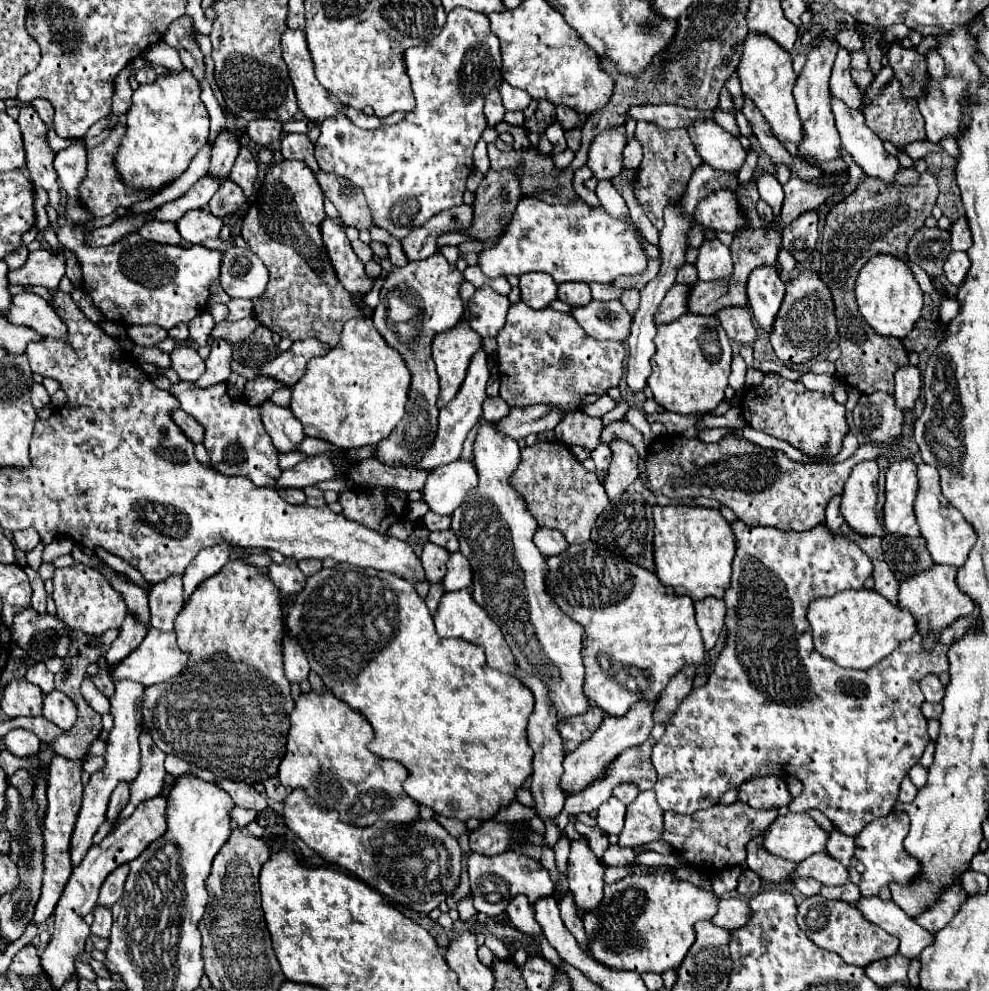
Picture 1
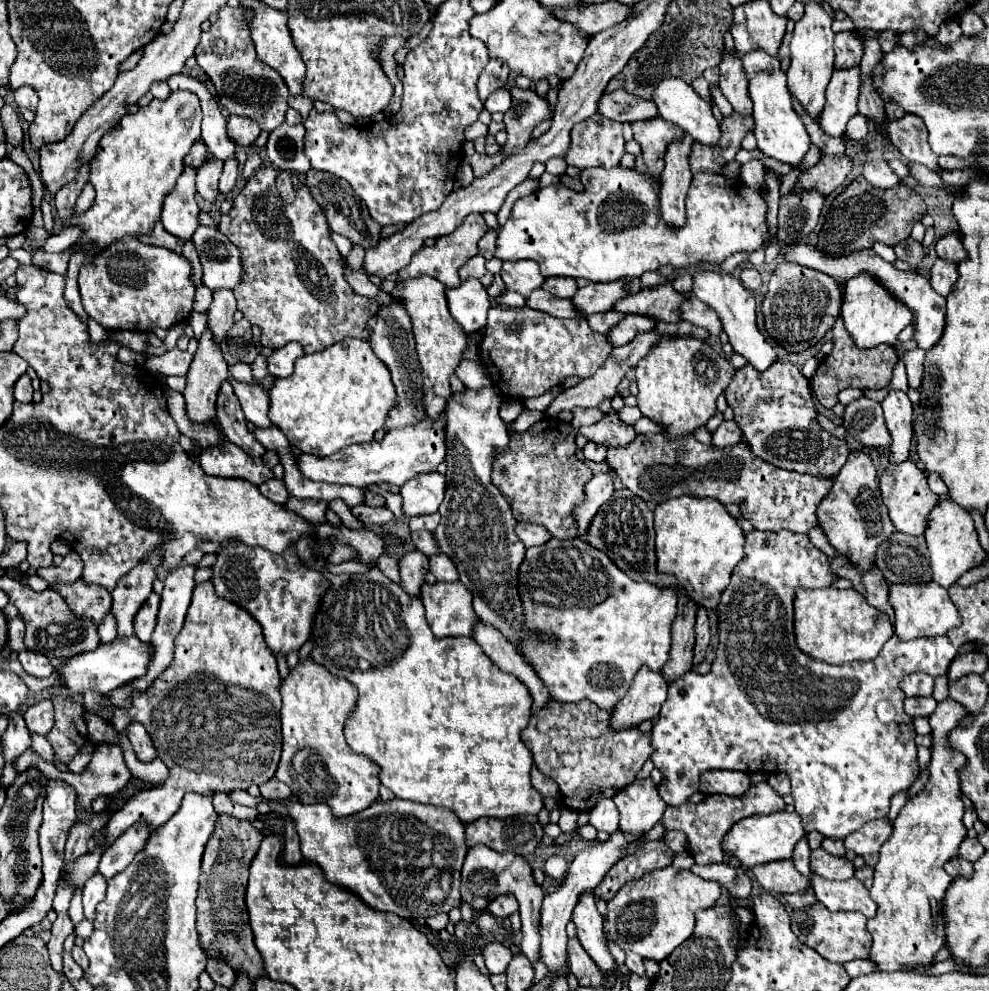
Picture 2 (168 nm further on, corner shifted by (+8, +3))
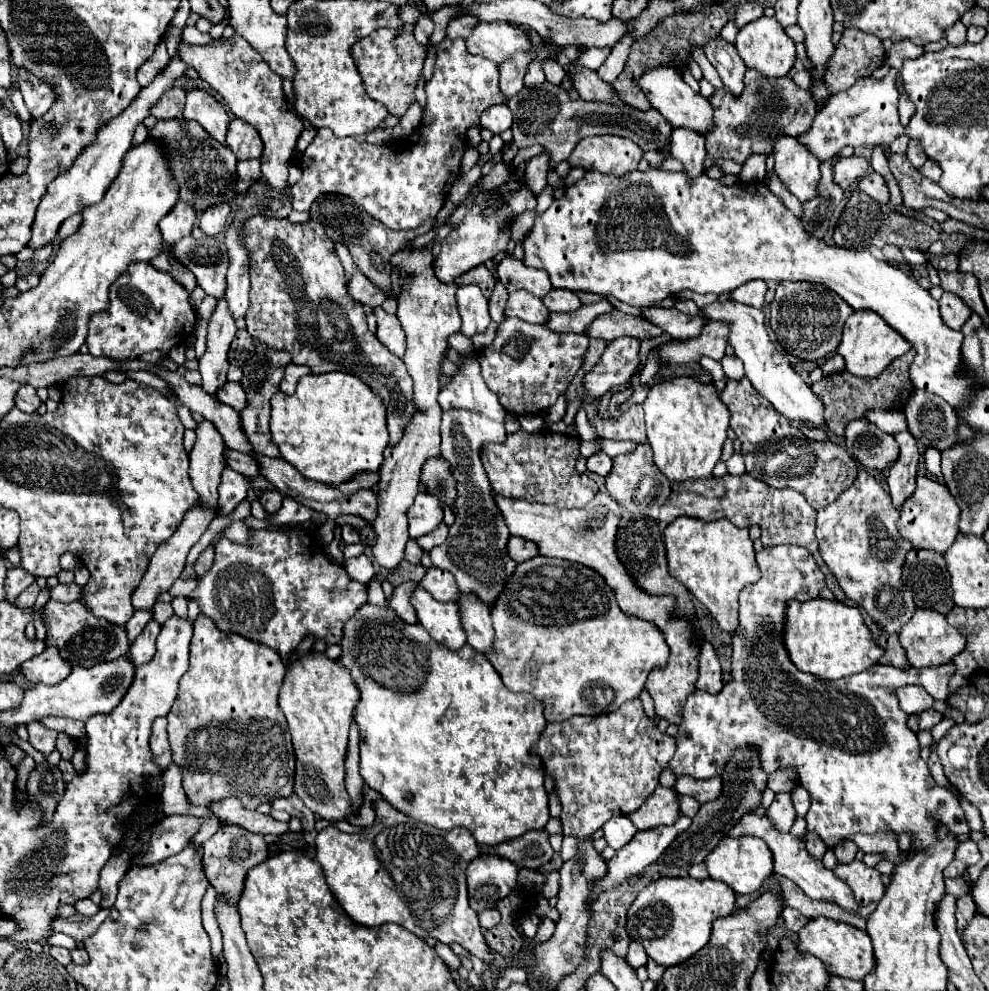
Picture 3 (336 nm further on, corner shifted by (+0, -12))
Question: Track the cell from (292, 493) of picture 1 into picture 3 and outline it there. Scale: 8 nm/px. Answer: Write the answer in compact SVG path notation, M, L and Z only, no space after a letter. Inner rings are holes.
M264 491L260 497L260 503L266 509L266 513L276 513L282 505L282 495L278 491Z

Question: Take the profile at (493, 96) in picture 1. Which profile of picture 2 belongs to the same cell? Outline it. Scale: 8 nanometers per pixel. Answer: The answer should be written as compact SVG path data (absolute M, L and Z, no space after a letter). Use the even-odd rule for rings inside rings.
M490 60L478 78L478 96L480 102L486 102L488 96L508 82L508 66L500 64L500 60Z

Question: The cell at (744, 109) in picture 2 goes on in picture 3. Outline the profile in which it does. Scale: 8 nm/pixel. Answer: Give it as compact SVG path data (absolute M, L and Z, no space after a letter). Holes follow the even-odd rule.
M716 37L708 43L704 43L704 53L708 57L708 61L716 67L716 71L722 77L722 83L734 93L740 95L740 91L744 89L744 73L746 73L746 65L742 61L742 57L738 55L734 43L724 41L722 37Z

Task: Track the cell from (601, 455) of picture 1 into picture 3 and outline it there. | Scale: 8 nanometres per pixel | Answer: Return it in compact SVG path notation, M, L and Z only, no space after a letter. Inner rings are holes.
M594 453L592 457L586 459L586 467L588 467L588 471L606 477L608 471L612 469L612 459L608 455L604 455L604 453Z

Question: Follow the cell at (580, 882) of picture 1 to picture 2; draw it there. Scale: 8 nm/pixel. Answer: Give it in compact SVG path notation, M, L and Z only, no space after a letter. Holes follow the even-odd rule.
M582 892L580 900L572 912L572 922L576 924L578 930L578 940L582 942L584 950L590 954L590 958L604 968L604 972L614 970L614 958L604 942L604 934L602 934L602 914L596 910L596 902L594 902L594 894Z

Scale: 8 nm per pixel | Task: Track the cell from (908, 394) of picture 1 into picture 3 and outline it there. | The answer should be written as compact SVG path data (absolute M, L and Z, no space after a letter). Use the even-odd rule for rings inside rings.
M896 433L894 435L896 443L900 445L900 457L898 461L890 467L888 471L888 487L890 487L890 497L892 497L892 505L896 509L902 507L902 503L914 493L916 489L916 467L918 467L918 459L920 459L920 451L916 445L916 439L908 433Z

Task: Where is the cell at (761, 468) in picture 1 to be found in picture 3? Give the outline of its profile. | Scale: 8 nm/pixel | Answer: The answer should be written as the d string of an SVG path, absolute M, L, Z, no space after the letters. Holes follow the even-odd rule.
M642 443L632 453L618 455L612 461L614 461L612 471L606 475L606 491L610 493L610 497L616 503L620 503L622 507L626 507L634 515L646 515L650 519L666 521L666 523L672 523L680 515L688 515L688 517L702 519L702 521L728 519L736 527L758 525L762 529L762 537L760 539L762 539L764 547L774 547L774 545L790 543L790 545L806 547L810 553L816 553L818 551L818 541L816 541L816 535L814 535L814 529L816 529L816 511L806 503L806 499L798 491L792 491L792 489L772 489L766 483L760 483L760 481L748 477L746 473L742 477L740 475L738 477L726 475L722 479L708 477L708 479L700 479L700 483L688 483L688 485L676 487L676 485L668 483L668 479L664 479L664 475L660 475L660 471L656 471L656 465L652 463L652 449L648 447L648 443Z

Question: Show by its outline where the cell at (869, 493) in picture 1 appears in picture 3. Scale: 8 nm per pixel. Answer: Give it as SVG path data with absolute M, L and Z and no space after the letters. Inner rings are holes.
M860 471L856 481L850 489L836 499L836 503L828 505L824 511L818 511L818 523L816 523L816 537L820 543L820 555L824 563L828 565L830 573L836 577L838 585L846 593L846 597L860 607L866 609L866 613L890 635L900 635L900 629L912 619L916 605L912 599L912 593L904 589L902 585L902 567L906 561L906 553L912 549L912 543L904 539L898 533L898 511L892 507L892 501L888 499L888 493L878 485L874 475L868 471Z

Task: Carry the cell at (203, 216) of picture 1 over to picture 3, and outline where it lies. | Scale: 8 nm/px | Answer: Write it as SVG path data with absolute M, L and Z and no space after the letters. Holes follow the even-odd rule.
M176 203L170 209L170 213L166 213L158 223L162 239L166 243L174 243L176 239L190 235L194 221L196 221L196 211L192 211L192 207L188 207L188 203Z

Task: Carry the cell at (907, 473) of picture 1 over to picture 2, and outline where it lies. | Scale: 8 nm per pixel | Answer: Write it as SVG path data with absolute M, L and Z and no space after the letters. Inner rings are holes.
M904 460L900 464L888 464L880 476L880 492L882 492L882 500L888 508L894 528L902 534L920 536L924 532L928 512L938 502L938 496L928 488L924 472L912 460Z

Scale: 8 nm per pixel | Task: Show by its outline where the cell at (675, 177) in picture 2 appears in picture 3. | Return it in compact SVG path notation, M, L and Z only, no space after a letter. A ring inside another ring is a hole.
M676 127L672 133L670 155L684 163L684 167L686 167L684 173L688 173L688 177L702 175L702 161L706 157L704 135L694 129Z

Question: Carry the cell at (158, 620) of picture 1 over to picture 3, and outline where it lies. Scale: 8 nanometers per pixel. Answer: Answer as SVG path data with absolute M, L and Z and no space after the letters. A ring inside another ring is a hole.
M150 621L146 625L146 629L140 633L140 637L136 637L136 641L132 643L130 651L128 651L128 659L132 661L132 665L144 665L148 661L152 661L152 657L156 655L156 637L160 633L160 625L156 621Z

